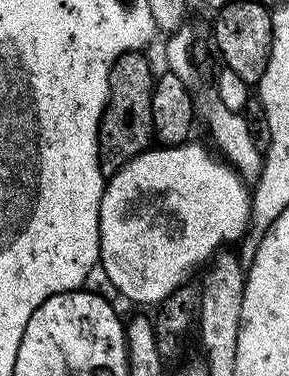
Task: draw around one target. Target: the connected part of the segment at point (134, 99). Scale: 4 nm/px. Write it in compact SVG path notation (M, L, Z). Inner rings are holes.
M140 50L123 52L112 63L108 75L108 104L100 119L100 173L105 177L113 176L124 164L128 164L135 156L147 152L153 143L152 85L154 79L145 53Z

